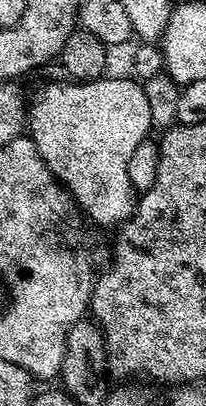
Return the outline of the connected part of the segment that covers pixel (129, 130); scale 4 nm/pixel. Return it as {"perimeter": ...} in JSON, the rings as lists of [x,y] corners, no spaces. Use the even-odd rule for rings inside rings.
{"perimeter":[[[101,77],[89,81],[70,81],[66,83],[50,83],[47,87],[42,87],[38,91],[38,96],[35,97],[34,103],[29,104],[28,107],[28,135],[34,140],[36,149],[40,153],[40,157],[48,165],[48,169],[54,174],[59,183],[69,191],[70,196],[73,197],[75,203],[84,212],[85,218],[90,219],[94,223],[99,223],[102,227],[114,227],[125,224],[126,221],[134,214],[136,206],[136,190],[133,187],[132,181],[128,177],[128,161],[130,150],[132,148],[132,141],[145,140],[148,133],[146,133],[146,114],[150,111],[150,99],[146,96],[146,91],[141,82],[135,81],[133,78],[127,79],[108,79],[109,77]]]}

